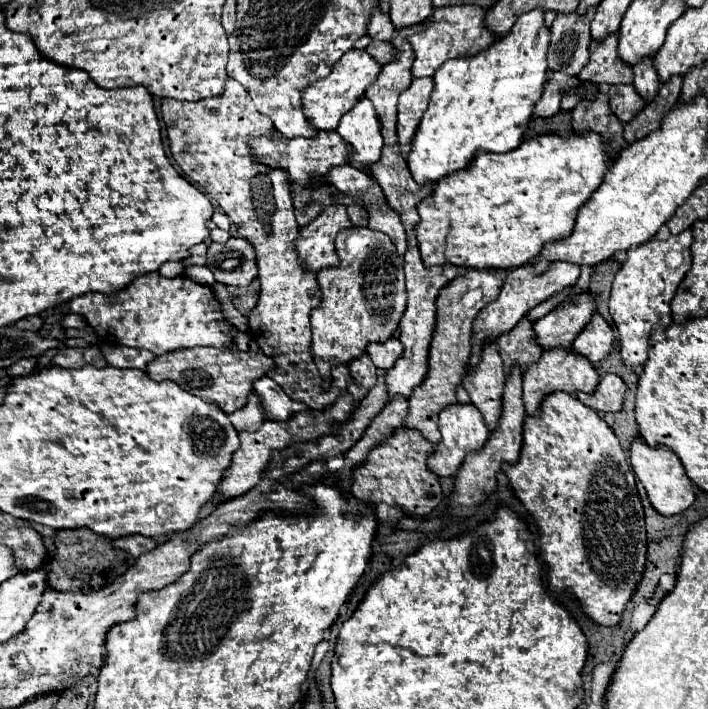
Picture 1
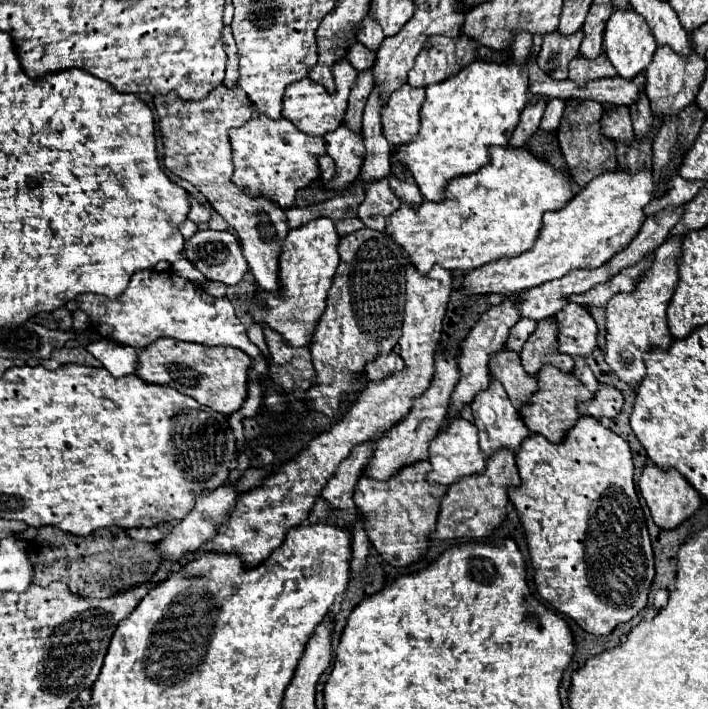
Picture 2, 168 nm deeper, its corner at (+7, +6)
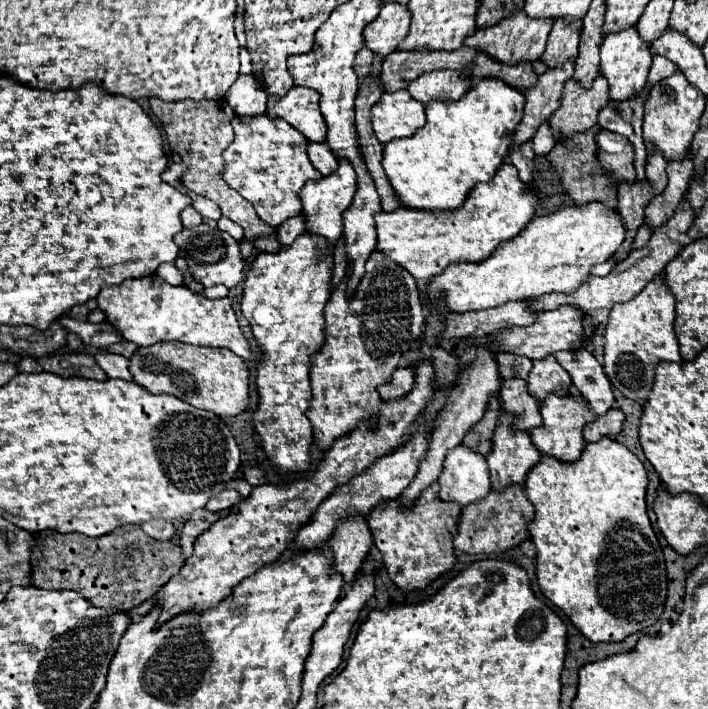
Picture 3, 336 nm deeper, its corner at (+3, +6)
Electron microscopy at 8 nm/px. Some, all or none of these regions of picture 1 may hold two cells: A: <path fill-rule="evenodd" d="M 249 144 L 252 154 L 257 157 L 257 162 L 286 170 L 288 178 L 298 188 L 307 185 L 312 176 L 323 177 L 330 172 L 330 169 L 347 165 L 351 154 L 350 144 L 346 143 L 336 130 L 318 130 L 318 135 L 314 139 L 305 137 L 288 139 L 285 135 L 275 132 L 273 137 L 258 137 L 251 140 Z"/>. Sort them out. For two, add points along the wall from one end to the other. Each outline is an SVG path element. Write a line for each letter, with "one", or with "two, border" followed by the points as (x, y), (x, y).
A: one

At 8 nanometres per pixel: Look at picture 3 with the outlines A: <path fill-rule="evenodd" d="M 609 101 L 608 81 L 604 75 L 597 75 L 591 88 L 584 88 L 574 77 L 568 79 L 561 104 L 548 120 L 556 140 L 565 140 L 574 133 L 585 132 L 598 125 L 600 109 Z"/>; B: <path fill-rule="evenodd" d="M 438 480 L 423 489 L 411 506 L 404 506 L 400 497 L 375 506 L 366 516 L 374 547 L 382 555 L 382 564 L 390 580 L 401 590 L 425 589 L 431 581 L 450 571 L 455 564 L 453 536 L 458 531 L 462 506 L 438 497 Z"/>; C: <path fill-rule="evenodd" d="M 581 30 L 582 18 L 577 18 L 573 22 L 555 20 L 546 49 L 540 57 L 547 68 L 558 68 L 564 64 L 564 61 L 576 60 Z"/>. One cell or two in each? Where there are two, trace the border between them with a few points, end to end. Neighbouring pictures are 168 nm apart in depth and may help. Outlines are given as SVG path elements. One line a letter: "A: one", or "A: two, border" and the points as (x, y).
A: one
B: one
C: one

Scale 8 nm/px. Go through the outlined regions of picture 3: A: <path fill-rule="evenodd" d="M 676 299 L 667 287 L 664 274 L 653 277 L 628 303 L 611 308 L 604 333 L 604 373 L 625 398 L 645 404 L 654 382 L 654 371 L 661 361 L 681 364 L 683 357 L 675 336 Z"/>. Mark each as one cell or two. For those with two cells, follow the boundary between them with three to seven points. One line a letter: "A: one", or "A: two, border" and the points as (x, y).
A: one

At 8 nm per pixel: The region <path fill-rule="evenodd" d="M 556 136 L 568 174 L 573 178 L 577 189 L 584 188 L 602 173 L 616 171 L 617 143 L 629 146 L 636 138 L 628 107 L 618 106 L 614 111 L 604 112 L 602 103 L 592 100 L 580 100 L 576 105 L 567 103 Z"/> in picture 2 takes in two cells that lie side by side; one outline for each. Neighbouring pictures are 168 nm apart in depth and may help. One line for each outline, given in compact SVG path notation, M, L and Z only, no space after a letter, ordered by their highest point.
M580 100L576 105L567 103L559 128L556 129L558 147L561 148L568 174L573 178L577 189L584 188L602 173L616 171L618 168L617 143L607 139L601 133L600 121L603 112L602 103L597 101Z
M618 106L614 111L603 112L601 116L601 133L613 142L629 146L635 137L631 114L626 106Z

